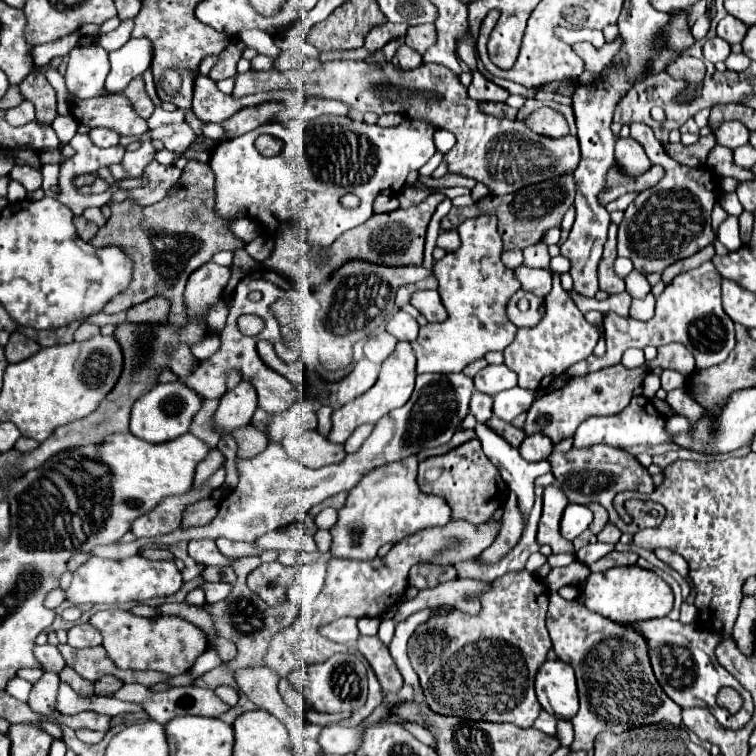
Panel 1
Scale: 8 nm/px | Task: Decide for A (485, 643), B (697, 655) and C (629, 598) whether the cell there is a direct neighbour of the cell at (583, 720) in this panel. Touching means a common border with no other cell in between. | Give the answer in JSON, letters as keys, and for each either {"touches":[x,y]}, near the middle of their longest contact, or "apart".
{"A":{"touches":[546,613]},"B":{"touches":[651,667]},"C":{"touches":[605,616]}}

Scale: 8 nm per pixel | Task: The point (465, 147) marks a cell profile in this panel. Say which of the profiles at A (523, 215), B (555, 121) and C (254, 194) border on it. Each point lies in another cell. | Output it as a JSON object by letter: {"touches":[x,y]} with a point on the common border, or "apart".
{"A":{"touches":[530,185]},"B":{"touches":[542,135]},"C":{"touches":[422,122]}}

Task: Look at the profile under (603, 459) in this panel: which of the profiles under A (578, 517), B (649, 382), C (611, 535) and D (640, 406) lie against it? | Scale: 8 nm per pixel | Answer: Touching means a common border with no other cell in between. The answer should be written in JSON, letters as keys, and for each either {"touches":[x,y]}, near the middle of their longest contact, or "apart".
{"A":{"touches":[578,503]},"B":"apart","C":{"touches":[616,526]},"D":{"touches":[598,443]}}

